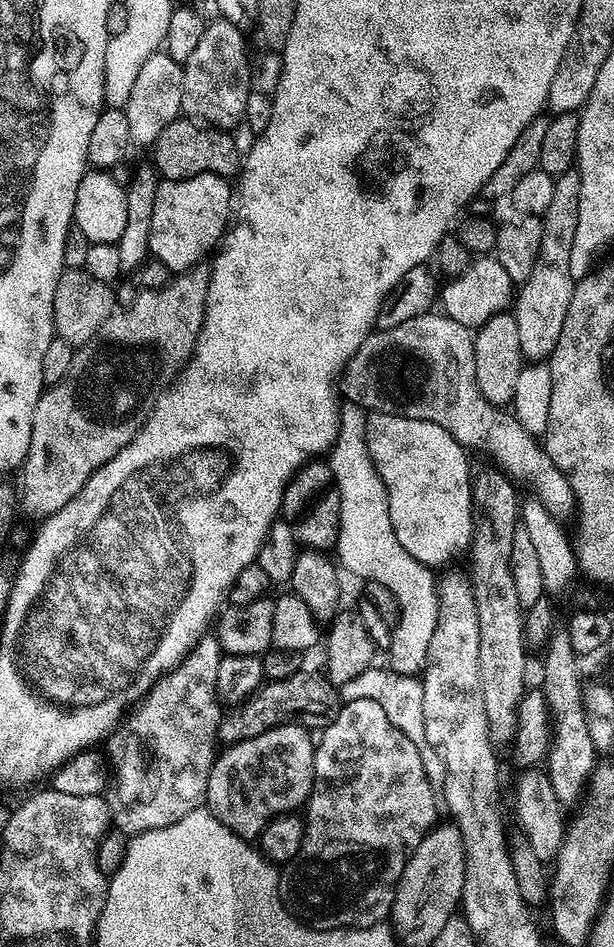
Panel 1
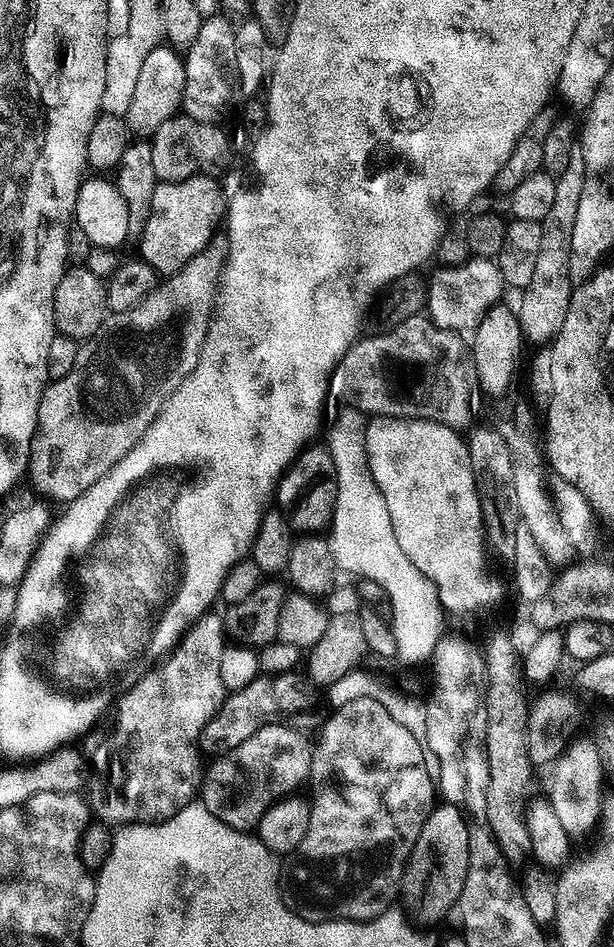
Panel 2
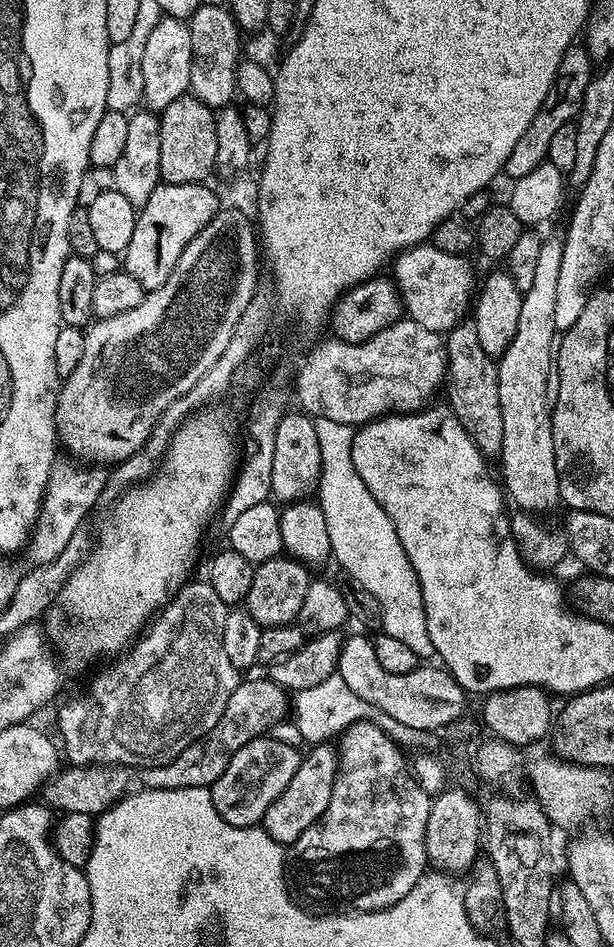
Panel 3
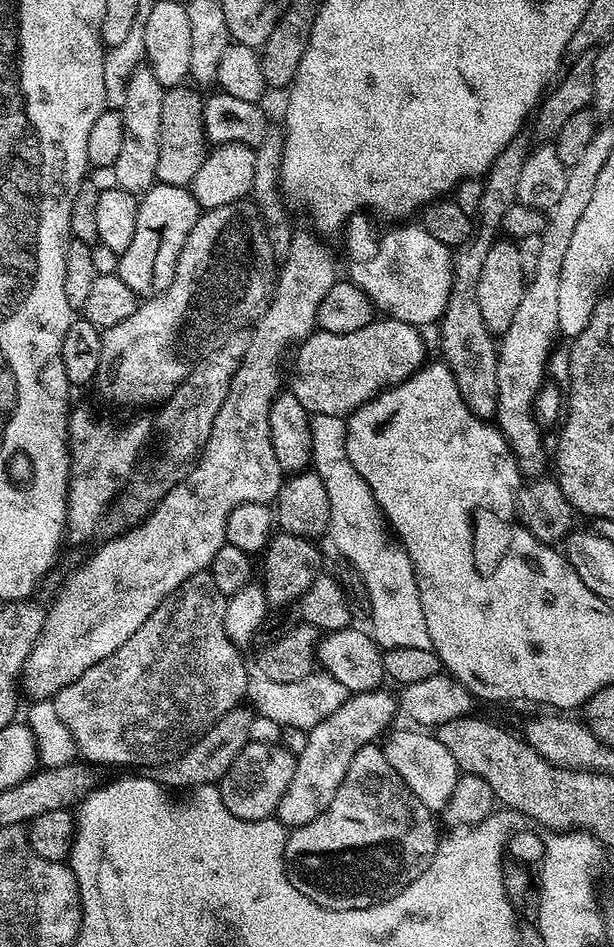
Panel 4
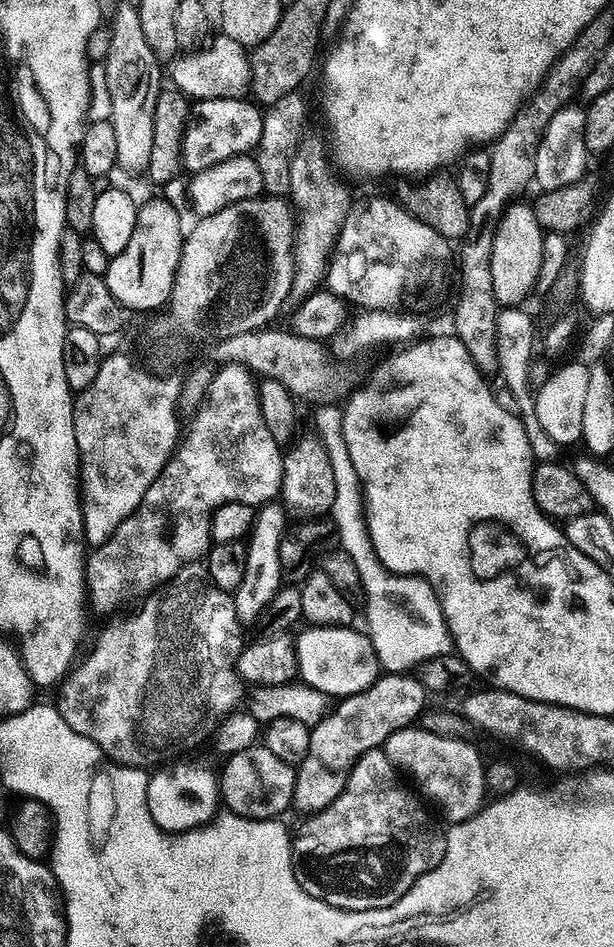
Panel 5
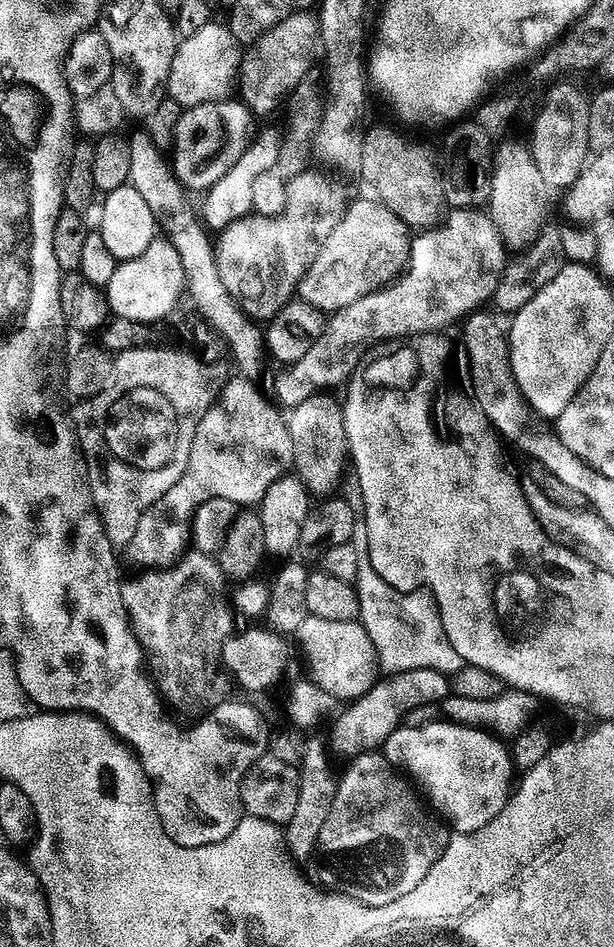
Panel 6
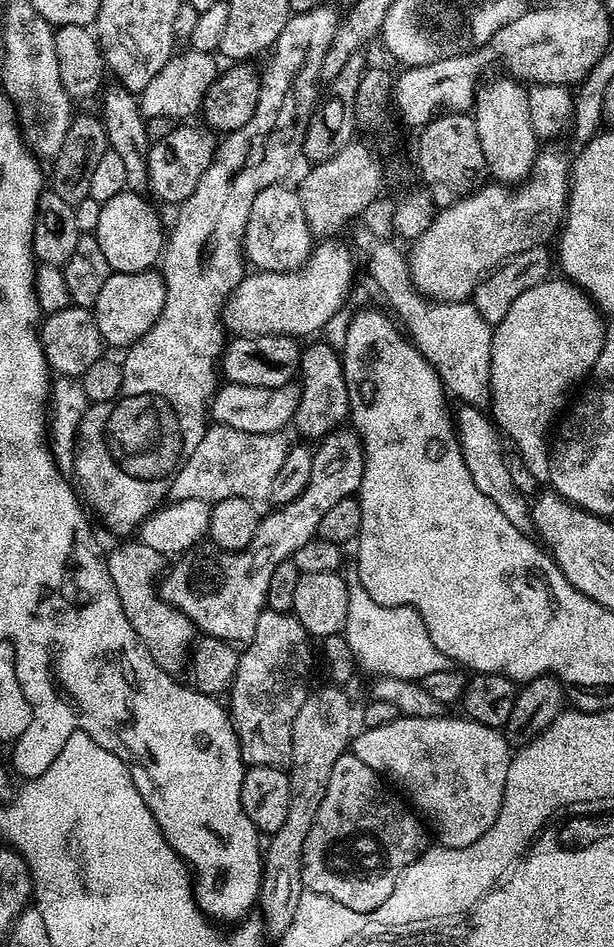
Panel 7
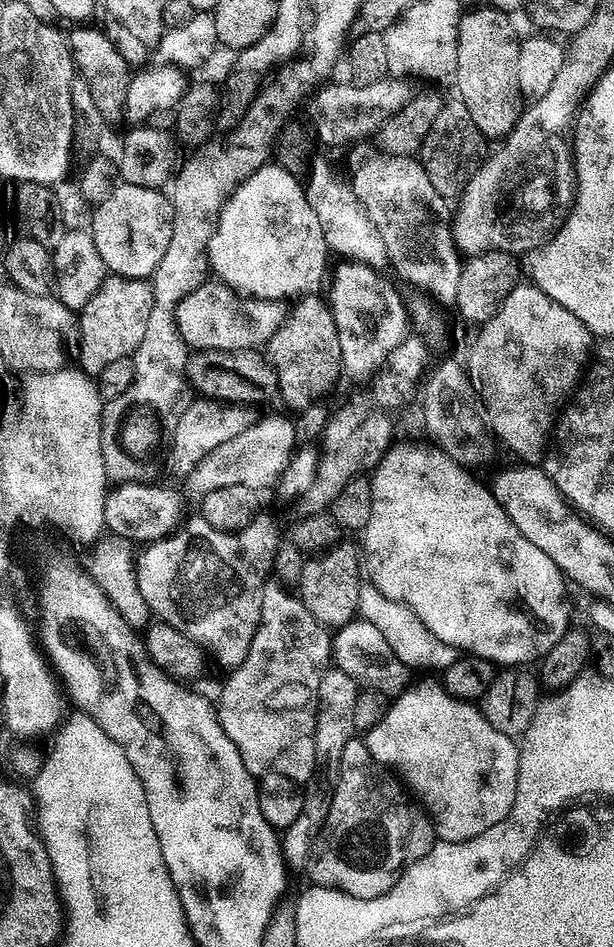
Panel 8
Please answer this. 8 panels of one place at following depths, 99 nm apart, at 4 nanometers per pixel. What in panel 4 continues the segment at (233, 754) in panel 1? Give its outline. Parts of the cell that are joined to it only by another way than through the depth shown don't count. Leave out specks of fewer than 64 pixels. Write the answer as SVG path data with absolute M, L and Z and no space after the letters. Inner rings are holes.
M249 742L234 758L230 770L219 782L220 797L234 814L234 818L243 820L266 820L275 813L282 802L282 794L286 794L286 786L290 786L290 778L294 778L296 756L288 753L280 744L256 744Z

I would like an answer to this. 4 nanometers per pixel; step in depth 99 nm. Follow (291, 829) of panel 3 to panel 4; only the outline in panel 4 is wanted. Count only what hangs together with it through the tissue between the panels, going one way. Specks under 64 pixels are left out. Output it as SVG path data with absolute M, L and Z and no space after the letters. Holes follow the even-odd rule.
M386 690L383 696L375 692L349 695L334 715L307 733L308 745L298 752L294 778L290 778L290 786L286 786L286 794L282 794L282 802L274 813L285 829L301 828L321 816L330 802L334 802L334 794L338 794L338 786L342 786L346 770L350 770L350 762L354 762L354 754L367 744L379 741L397 723L397 715L388 716L388 698L392 694Z

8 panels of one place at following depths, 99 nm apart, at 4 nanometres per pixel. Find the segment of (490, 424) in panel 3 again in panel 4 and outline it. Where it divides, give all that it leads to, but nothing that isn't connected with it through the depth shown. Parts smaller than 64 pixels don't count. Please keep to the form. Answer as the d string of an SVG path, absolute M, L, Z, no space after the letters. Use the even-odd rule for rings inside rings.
M517 138L505 148L504 153L492 163L483 181L480 209L474 216L474 231L468 241L455 249L452 257L452 287L448 289L448 305L438 321L440 348L444 351L443 363L452 371L458 382L458 390L466 406L475 416L492 418L496 415L498 374L496 373L497 349L492 346L486 322L482 322L482 310L478 310L478 282L482 262L497 243L502 214L511 204L517 203L518 174L526 159L523 139Z

